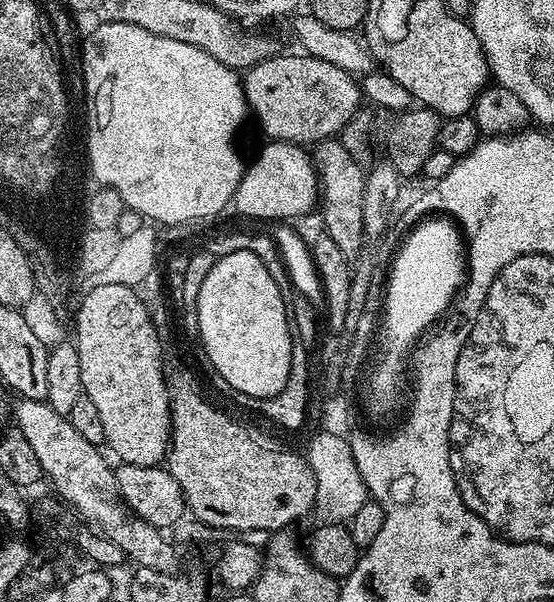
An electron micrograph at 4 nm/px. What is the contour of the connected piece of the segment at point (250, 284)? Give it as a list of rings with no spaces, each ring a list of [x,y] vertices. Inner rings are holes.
[[[237,250],[215,261],[210,276],[201,282],[202,293],[197,298],[197,340],[211,352],[213,367],[229,385],[253,398],[269,398],[285,386],[289,378],[292,321],[287,321],[285,293],[273,282],[273,274],[265,270],[265,262],[249,250]]]

